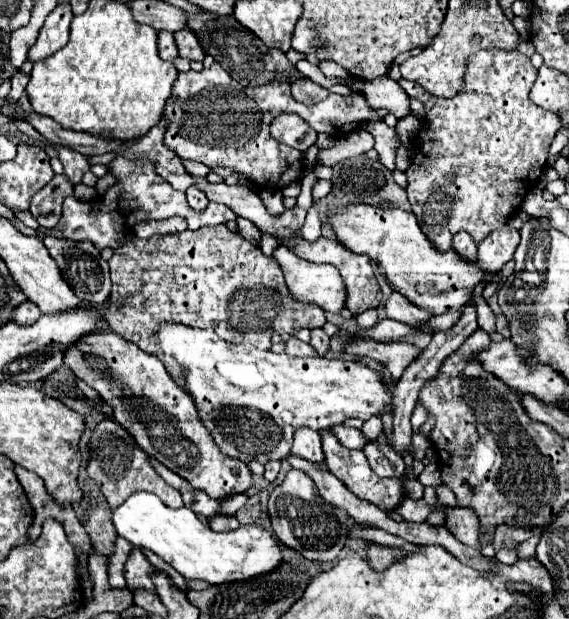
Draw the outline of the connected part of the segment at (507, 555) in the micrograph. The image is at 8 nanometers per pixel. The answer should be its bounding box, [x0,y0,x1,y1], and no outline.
[495,545,518,565]

